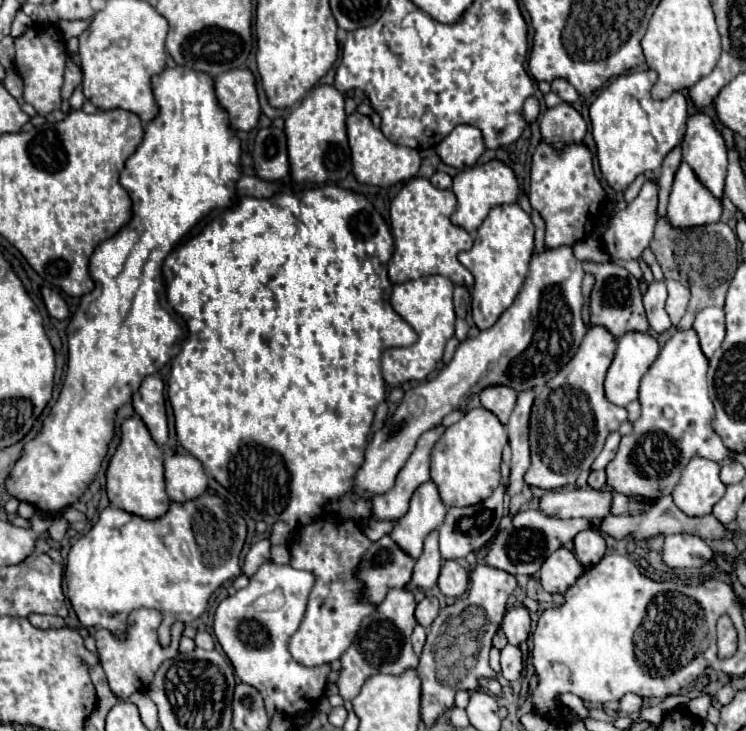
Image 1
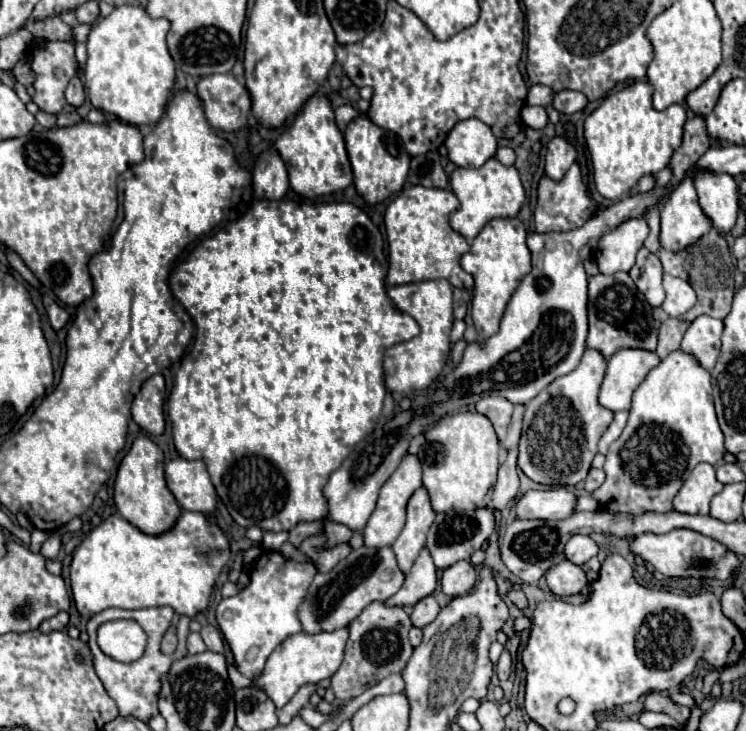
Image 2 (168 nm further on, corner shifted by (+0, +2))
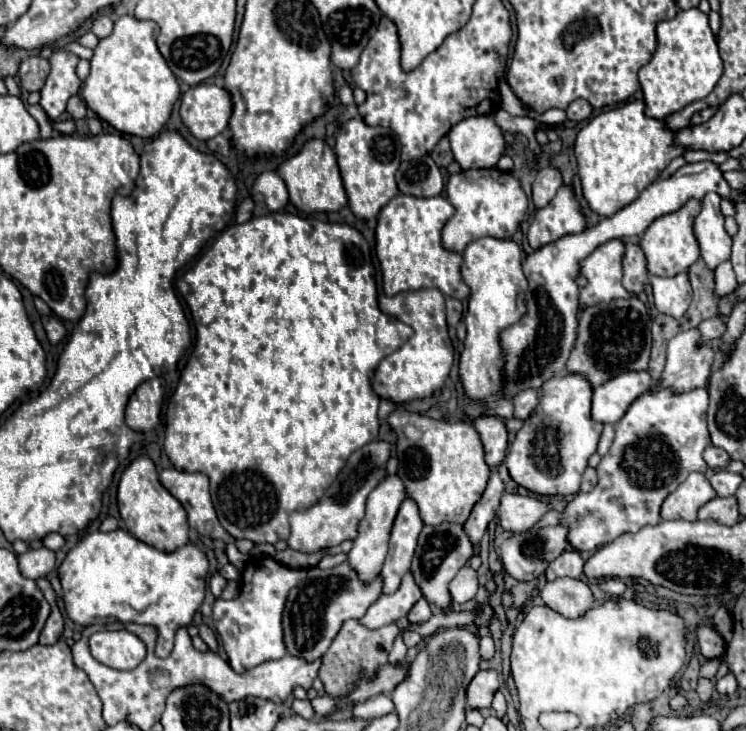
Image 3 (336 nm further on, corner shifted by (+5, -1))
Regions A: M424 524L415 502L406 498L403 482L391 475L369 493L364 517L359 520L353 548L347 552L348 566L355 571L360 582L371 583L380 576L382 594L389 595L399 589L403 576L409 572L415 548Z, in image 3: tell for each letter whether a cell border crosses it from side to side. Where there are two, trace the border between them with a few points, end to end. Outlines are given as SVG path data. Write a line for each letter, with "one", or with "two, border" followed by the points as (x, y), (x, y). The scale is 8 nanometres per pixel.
A: two, border (405, 497), (398, 506), (394, 520), (391, 523), (386, 554), (379, 571), (380, 575)

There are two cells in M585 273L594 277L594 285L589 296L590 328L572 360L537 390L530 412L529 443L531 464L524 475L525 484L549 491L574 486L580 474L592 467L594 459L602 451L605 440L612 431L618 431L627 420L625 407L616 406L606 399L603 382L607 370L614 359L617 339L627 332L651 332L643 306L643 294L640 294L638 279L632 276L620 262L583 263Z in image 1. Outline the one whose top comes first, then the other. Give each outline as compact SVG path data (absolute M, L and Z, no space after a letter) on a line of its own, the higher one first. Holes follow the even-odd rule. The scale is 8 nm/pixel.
M620 262L583 263L583 269L595 280L589 296L590 327L604 327L614 339L620 339L627 332L651 332L638 279L621 266Z
M602 326L590 327L572 360L537 390L530 412L529 443L531 464L524 475L525 484L549 491L574 486L580 474L592 467L594 459L602 451L605 440L612 431L618 431L627 420L625 407L616 406L606 399L603 382L614 359L617 339Z

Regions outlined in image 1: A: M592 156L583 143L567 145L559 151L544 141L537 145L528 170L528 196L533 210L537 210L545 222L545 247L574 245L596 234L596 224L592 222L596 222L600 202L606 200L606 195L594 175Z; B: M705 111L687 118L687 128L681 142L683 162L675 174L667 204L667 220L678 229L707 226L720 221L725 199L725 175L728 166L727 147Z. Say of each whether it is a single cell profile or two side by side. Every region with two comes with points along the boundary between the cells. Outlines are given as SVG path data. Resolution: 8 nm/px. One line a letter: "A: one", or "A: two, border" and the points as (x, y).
A: one
B: two, border (683, 161), (686, 162), (698, 180), (722, 201)

